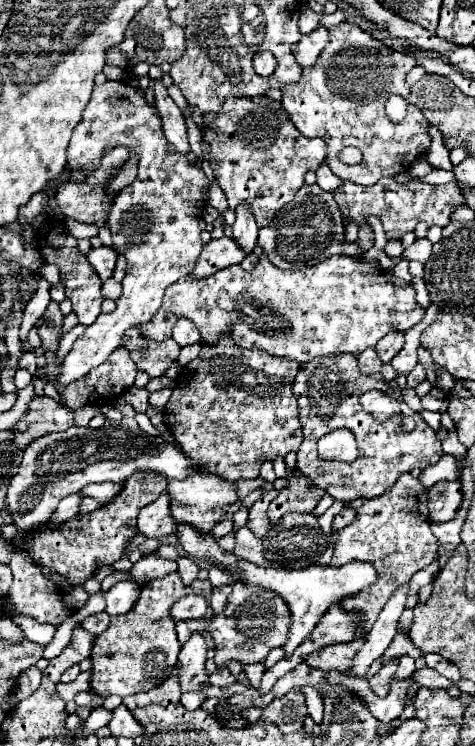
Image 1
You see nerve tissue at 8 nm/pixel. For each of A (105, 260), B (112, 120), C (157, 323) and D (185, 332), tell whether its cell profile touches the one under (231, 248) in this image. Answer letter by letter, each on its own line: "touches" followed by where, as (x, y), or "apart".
A: apart
B: touches (197, 257)
C: touches (214, 272)
D: apart

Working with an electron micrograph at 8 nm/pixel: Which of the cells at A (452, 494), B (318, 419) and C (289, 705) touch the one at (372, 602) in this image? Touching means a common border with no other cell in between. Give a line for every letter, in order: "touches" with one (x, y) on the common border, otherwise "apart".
A: touches (427, 507)
B: touches (389, 487)
C: apart

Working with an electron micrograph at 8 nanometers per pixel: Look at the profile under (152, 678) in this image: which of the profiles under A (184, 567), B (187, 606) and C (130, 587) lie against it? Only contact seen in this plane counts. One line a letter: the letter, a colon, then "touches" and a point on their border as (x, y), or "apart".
A: touches (181, 579)
B: touches (173, 605)
C: touches (132, 606)

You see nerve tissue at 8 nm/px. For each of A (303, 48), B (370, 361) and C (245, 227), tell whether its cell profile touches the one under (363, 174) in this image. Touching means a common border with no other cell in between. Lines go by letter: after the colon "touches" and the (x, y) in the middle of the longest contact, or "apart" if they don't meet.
A: touches (321, 51)
B: apart
C: apart

